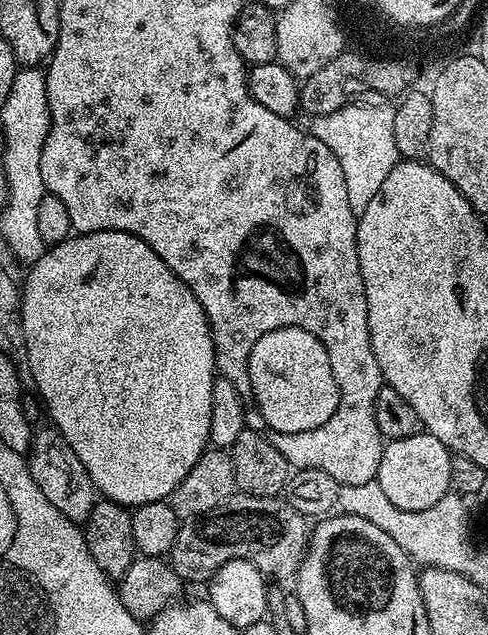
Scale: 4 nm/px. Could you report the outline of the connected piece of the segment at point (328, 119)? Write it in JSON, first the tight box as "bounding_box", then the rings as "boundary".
{"bounding_box":[309,106,399,217],"boundary":[[[339,106],[333,113],[316,115],[309,126],[310,133],[331,148],[343,168],[348,203],[354,215],[360,217],[384,180],[399,161],[395,148],[394,112],[390,106]]]}

